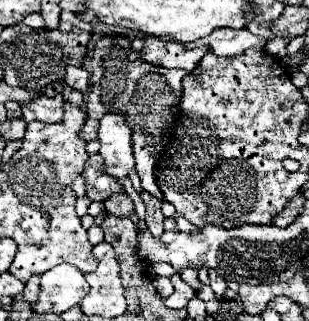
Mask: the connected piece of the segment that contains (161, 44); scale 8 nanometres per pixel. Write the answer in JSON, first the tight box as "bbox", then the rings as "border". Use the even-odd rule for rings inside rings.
{"bbox":[142,36,208,72],"border":[[[154,36],[146,38],[146,46],[142,48],[142,58],[150,64],[162,66],[162,68],[182,68],[192,72],[194,66],[202,60],[202,56],[208,52],[206,46],[188,50],[180,42],[172,40],[160,40]]]}

